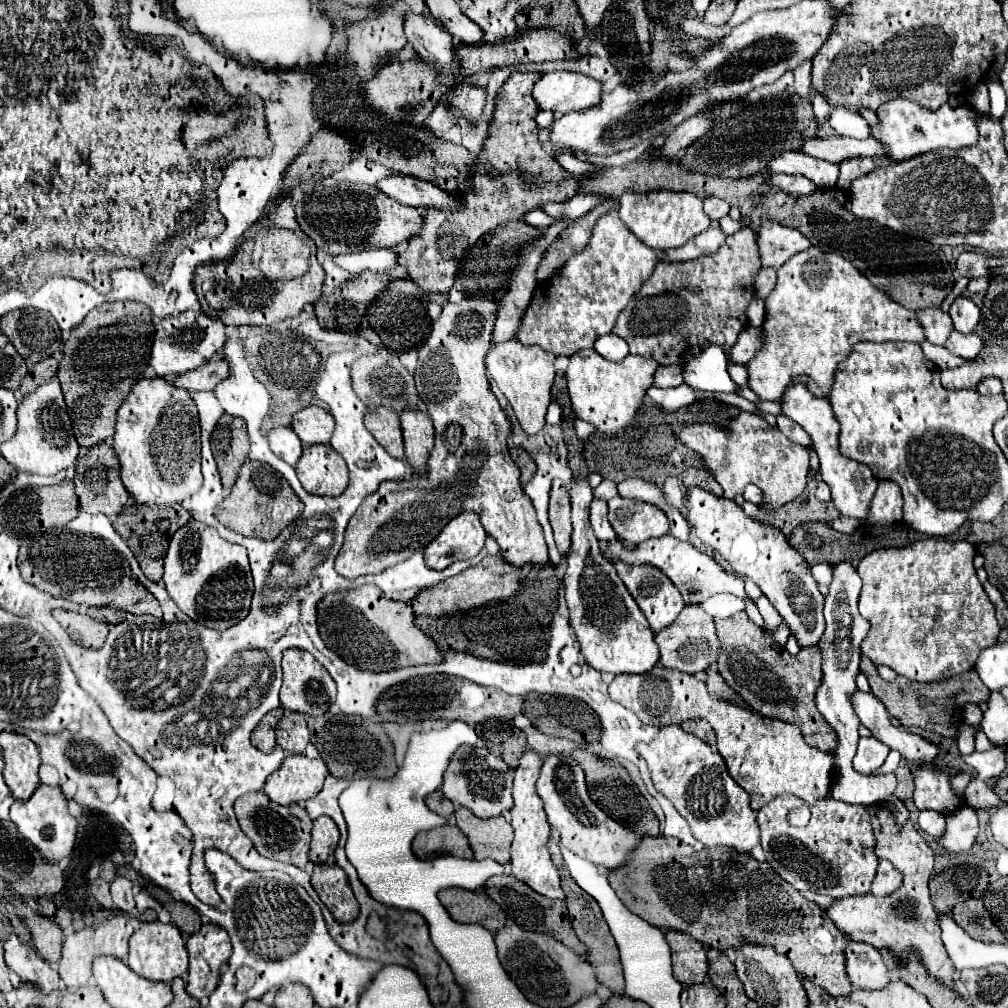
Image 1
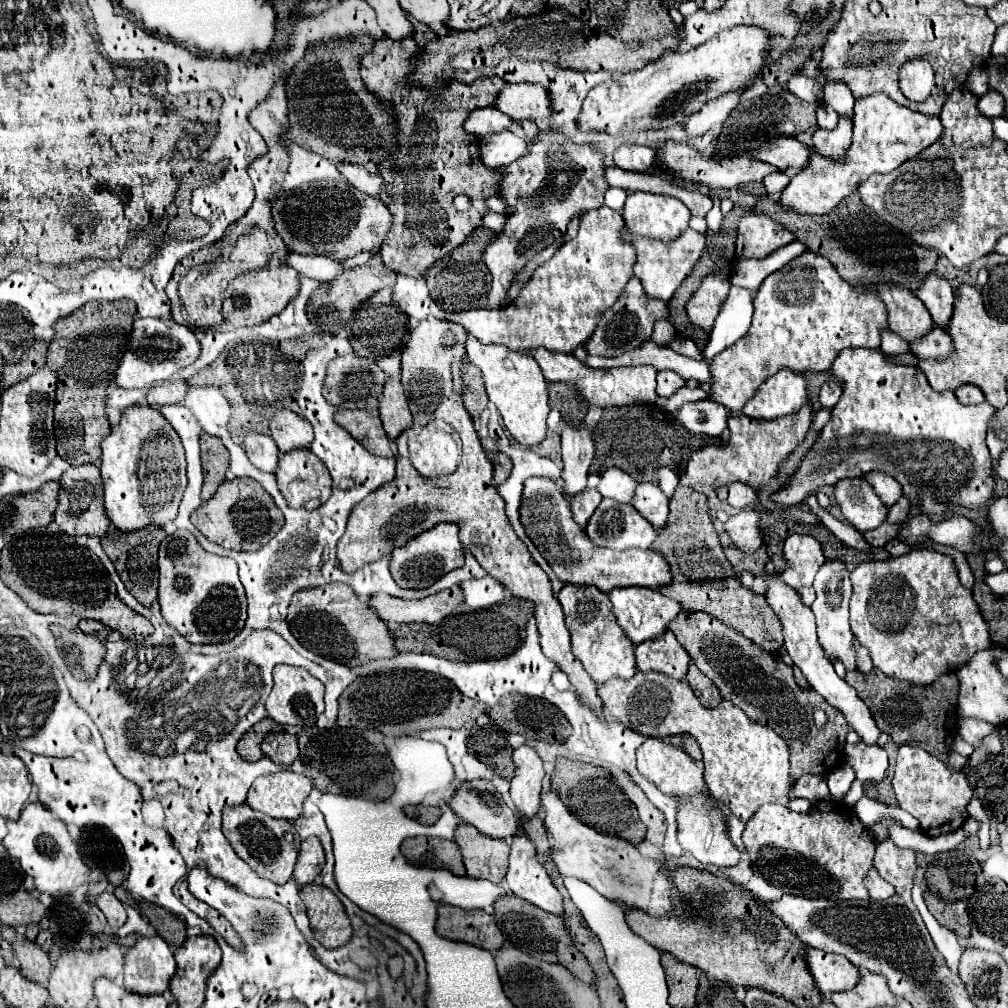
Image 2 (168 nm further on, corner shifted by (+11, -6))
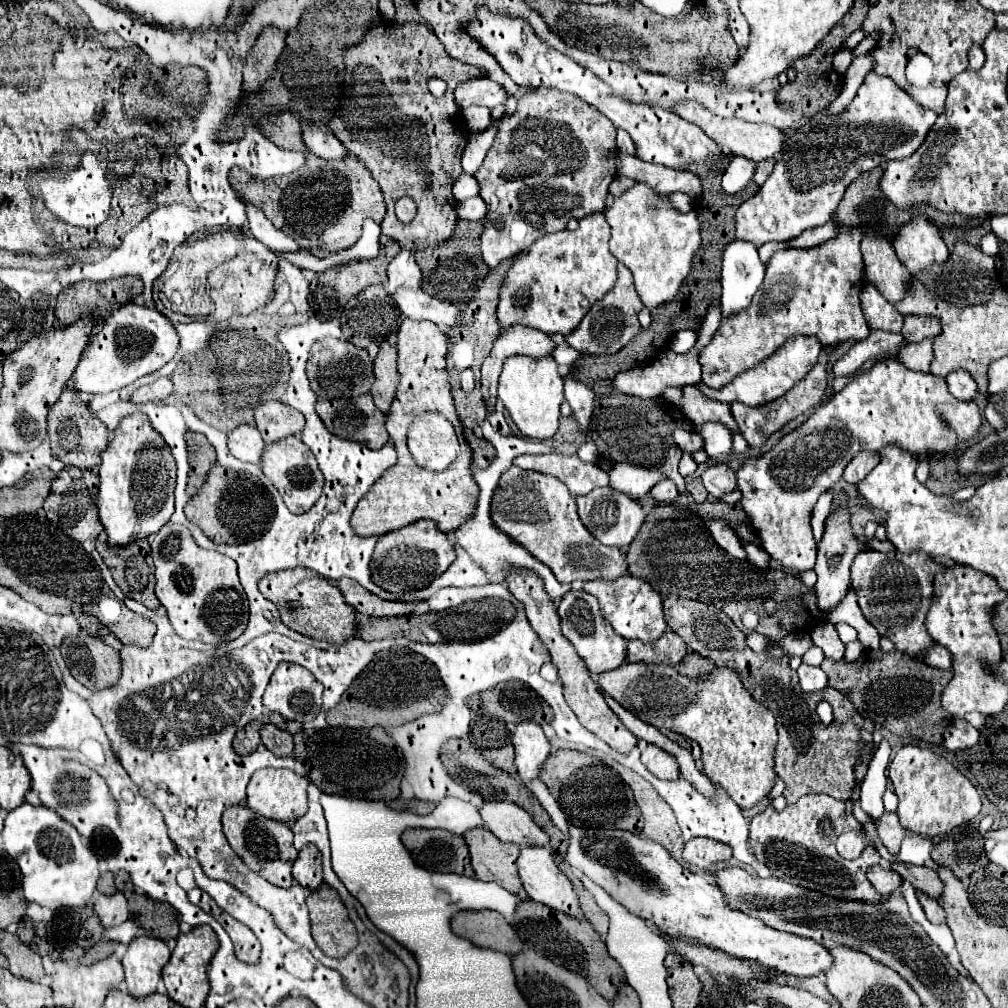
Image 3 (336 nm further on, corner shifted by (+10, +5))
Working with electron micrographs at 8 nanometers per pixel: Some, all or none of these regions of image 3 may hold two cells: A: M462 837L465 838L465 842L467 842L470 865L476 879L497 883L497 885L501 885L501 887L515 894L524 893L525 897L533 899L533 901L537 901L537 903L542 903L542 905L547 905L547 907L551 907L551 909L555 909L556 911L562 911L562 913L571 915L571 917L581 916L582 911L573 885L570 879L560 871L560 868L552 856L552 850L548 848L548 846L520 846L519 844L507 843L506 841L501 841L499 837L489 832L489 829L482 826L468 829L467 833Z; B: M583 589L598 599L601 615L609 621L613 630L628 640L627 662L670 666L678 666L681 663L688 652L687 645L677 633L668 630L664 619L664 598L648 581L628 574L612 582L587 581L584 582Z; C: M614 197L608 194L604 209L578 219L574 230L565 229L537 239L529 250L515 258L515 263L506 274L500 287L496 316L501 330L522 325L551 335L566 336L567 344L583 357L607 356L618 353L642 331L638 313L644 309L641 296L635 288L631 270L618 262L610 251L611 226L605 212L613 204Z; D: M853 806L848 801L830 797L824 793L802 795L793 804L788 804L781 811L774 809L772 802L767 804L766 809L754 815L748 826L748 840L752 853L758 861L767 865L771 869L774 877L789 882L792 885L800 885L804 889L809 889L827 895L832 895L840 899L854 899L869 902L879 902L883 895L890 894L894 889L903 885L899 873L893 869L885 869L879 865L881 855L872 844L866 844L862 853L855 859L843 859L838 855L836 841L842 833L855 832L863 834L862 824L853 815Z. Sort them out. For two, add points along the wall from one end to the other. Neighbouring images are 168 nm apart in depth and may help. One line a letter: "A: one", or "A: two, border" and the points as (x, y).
A: two, border (522, 846), (516, 857), (515, 865), (524, 892)
B: two, border (668, 630), (651, 642), (643, 642), (637, 638), (628, 640)
C: two, border (619, 263), (617, 265), (615, 284), (566, 336)
D: two, border (878, 864), (871, 864), (866, 869), (865, 876), (882, 895)

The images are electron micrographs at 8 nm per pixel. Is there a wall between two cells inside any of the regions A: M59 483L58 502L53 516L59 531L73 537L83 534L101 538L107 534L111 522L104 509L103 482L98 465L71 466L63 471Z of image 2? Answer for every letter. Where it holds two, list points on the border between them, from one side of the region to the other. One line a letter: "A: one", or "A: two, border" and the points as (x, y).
A: one

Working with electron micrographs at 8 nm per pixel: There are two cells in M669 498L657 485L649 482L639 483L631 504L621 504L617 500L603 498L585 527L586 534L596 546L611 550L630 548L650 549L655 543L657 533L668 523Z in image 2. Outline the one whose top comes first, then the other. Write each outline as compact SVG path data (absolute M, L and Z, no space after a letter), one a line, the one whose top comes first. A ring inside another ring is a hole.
M640 482L631 506L634 506L641 516L648 519L657 533L664 530L668 523L669 498L660 487L649 482Z
M603 498L598 508L592 514L585 527L586 534L596 546L611 550L626 550L630 548L650 549L655 543L657 531L648 519L641 516L640 512L631 504L621 504L617 500Z

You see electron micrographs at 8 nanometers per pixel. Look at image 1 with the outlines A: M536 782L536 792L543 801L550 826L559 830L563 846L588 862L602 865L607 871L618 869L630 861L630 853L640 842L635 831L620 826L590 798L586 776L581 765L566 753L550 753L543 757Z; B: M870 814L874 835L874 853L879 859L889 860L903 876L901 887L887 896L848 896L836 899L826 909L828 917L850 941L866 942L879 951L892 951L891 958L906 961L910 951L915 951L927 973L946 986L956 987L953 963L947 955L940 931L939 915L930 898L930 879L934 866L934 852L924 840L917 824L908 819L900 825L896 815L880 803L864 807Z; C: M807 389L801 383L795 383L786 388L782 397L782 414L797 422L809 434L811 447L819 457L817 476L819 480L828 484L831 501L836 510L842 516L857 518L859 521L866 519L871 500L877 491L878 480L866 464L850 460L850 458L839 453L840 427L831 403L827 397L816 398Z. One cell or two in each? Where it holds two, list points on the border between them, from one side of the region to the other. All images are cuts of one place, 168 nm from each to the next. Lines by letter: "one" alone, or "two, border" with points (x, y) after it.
A: one
B: one
C: one

